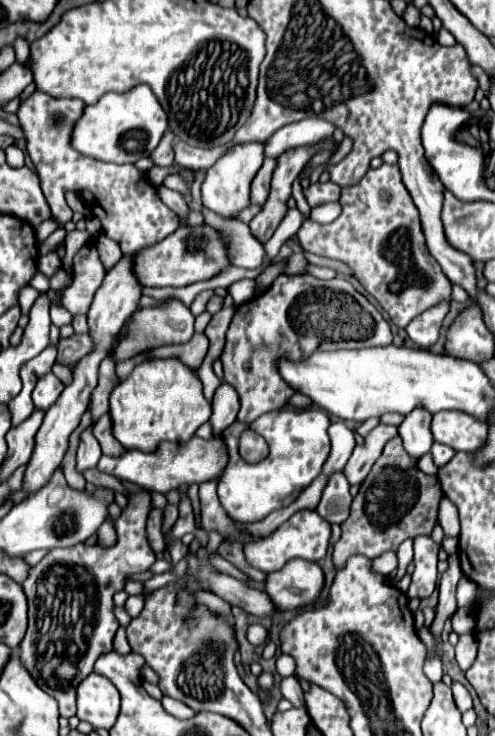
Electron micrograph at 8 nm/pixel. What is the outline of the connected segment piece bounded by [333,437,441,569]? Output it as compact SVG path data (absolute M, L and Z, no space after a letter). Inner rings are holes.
M393 437L383 447L381 457L371 467L367 479L361 483L359 493L353 499L351 515L341 523L341 539L333 547L333 561L339 569L349 555L365 555L375 559L385 551L397 551L405 539L417 535L431 535L437 509L441 501L441 487L437 477L425 475L417 469L415 459L403 449L401 437Z

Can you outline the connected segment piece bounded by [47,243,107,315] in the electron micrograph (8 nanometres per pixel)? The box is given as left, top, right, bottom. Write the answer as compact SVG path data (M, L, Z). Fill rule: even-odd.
M87 243L77 251L72 270L73 283L61 293L50 289L47 295L51 305L59 303L73 315L87 315L89 303L93 301L93 295L107 273L95 243Z

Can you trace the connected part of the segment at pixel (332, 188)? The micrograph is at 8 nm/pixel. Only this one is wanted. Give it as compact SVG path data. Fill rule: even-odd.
M327 181L327 183L313 183L309 189L305 189L305 197L311 207L319 203L329 203L329 201L339 201L341 197L341 187Z

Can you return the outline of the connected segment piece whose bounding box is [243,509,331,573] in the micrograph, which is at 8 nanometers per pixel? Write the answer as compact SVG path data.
M301 509L269 537L245 543L243 553L251 567L263 573L273 573L273 571L279 571L289 559L295 559L295 557L307 559L307 561L323 559L329 551L329 541L331 541L331 525L317 515L317 509Z

